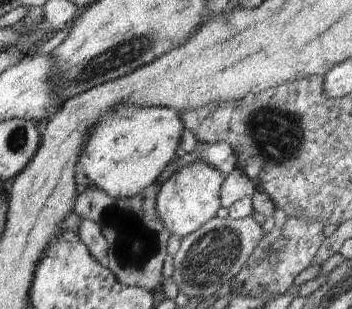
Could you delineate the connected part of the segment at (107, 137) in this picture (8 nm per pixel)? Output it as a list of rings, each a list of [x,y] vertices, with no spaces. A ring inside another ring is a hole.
[[[120,103],[106,111],[88,130],[78,166],[90,178],[92,185],[114,198],[137,195],[147,189],[163,173],[174,158],[185,126],[179,112],[170,107],[139,107]]]

